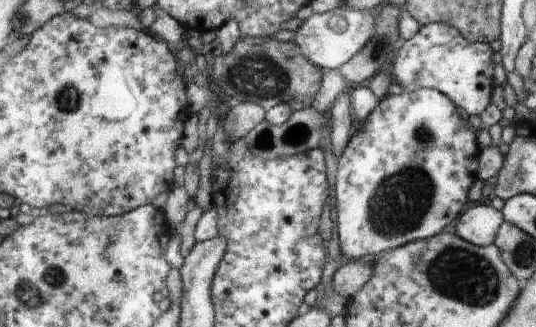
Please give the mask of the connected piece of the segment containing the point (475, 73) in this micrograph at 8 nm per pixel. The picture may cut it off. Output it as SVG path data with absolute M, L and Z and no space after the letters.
M430 23L421 26L412 38L406 39L398 52L391 76L396 84L408 92L414 92L422 87L446 92L446 96L453 100L458 108L465 110L468 116L471 114L480 116L486 107L494 106L494 92L498 92L498 60L494 60L494 52L494 44L486 41L469 41L457 28L444 23Z

